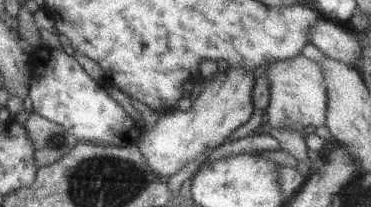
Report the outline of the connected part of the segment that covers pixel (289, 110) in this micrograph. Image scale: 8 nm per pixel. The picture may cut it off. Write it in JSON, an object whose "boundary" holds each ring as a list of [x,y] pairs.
{"boundary":[[[299,55],[289,60],[277,60],[271,63],[263,74],[269,78],[269,99],[265,109],[269,127],[285,128],[289,123],[312,125],[315,128],[325,125],[327,95],[325,95],[321,66],[317,62]]]}

